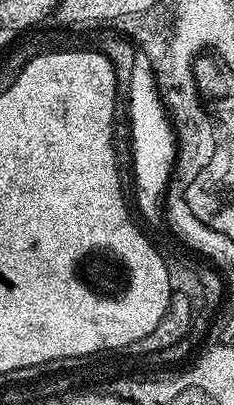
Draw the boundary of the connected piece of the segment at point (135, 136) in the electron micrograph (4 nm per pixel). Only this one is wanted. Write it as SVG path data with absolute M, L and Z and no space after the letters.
M137 51L128 94L129 122L131 124L131 152L134 156L134 189L132 197L149 227L161 227L166 218L166 195L172 170L176 162L176 133L172 129L164 102L160 98L153 69L146 55Z

